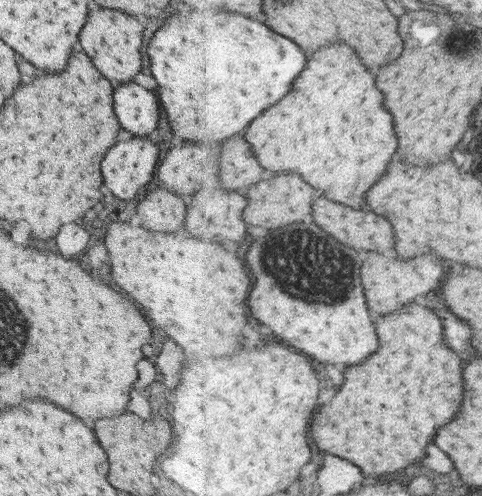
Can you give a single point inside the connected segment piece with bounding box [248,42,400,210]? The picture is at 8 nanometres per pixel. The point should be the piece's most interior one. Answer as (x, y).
(335, 129)

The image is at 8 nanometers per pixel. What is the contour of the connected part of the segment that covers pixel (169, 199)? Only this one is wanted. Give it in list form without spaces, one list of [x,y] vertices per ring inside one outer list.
[[[162,185],[153,189],[137,205],[138,216],[144,226],[150,226],[150,230],[166,232],[176,232],[184,224],[186,210],[184,200],[168,192]]]

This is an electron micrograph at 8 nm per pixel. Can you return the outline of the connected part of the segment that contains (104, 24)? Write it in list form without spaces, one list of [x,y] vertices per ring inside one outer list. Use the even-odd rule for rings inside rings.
[[[100,8],[96,12],[88,14],[86,26],[80,32],[80,42],[86,54],[92,58],[94,66],[102,72],[104,78],[108,78],[112,84],[126,84],[134,80],[136,74],[142,72],[142,34],[144,26],[136,20],[130,18],[128,14],[122,14],[118,10],[106,10]]]

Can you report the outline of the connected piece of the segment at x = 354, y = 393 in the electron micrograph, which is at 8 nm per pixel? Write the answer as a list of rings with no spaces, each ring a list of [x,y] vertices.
[[[418,302],[380,318],[378,332],[382,334],[382,350],[370,362],[350,368],[346,374],[348,380],[336,400],[314,418],[312,432],[318,446],[328,454],[356,462],[364,468],[366,476],[386,478],[426,458],[428,446],[434,442],[438,430],[454,422],[464,404],[464,360],[448,348],[442,318]]]

